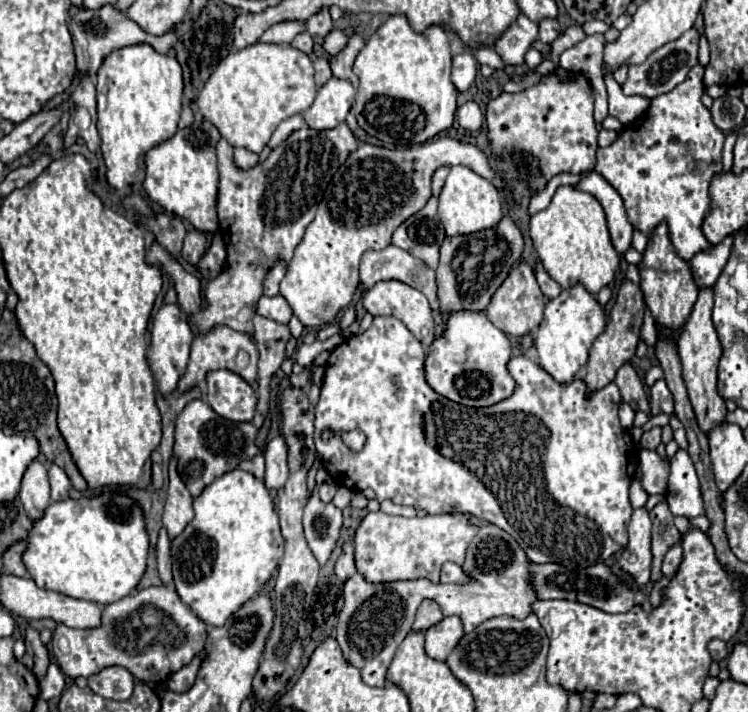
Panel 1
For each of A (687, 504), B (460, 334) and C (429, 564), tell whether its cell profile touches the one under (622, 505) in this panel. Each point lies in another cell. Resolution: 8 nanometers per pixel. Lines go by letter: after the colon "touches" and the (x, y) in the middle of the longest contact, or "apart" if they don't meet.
A: apart
B: touches (457, 401)
C: touches (467, 514)

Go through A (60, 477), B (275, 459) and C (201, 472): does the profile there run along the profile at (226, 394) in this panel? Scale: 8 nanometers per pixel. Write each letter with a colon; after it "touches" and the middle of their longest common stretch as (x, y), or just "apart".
A: apart
B: apart
C: touches (222, 415)

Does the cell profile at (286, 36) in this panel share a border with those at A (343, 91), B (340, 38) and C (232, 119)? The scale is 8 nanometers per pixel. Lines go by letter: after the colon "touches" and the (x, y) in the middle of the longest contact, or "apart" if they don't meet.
A: apart
B: apart
C: touches (273, 42)

